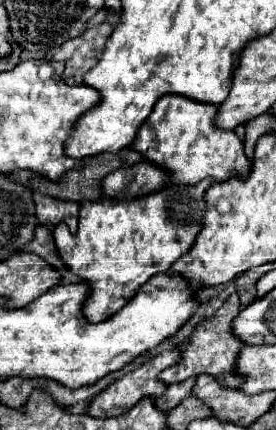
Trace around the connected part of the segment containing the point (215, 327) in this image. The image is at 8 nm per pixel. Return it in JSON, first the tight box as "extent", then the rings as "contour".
{"extent":[157,294,243,388],"contour":[[[231,294],[223,306],[207,320],[199,322],[189,338],[189,342],[185,344],[185,350],[181,350],[181,360],[175,364],[175,366],[169,366],[167,370],[163,370],[157,378],[165,384],[175,384],[175,382],[181,382],[181,380],[187,380],[191,376],[199,376],[199,374],[209,374],[213,376],[221,386],[227,386],[227,388],[239,388],[239,384],[243,384],[243,378],[235,374],[233,370],[233,364],[237,360],[237,354],[239,354],[239,348],[243,346],[241,340],[237,340],[231,332],[231,322],[235,320],[235,316],[239,314],[239,296],[237,294]]]}

